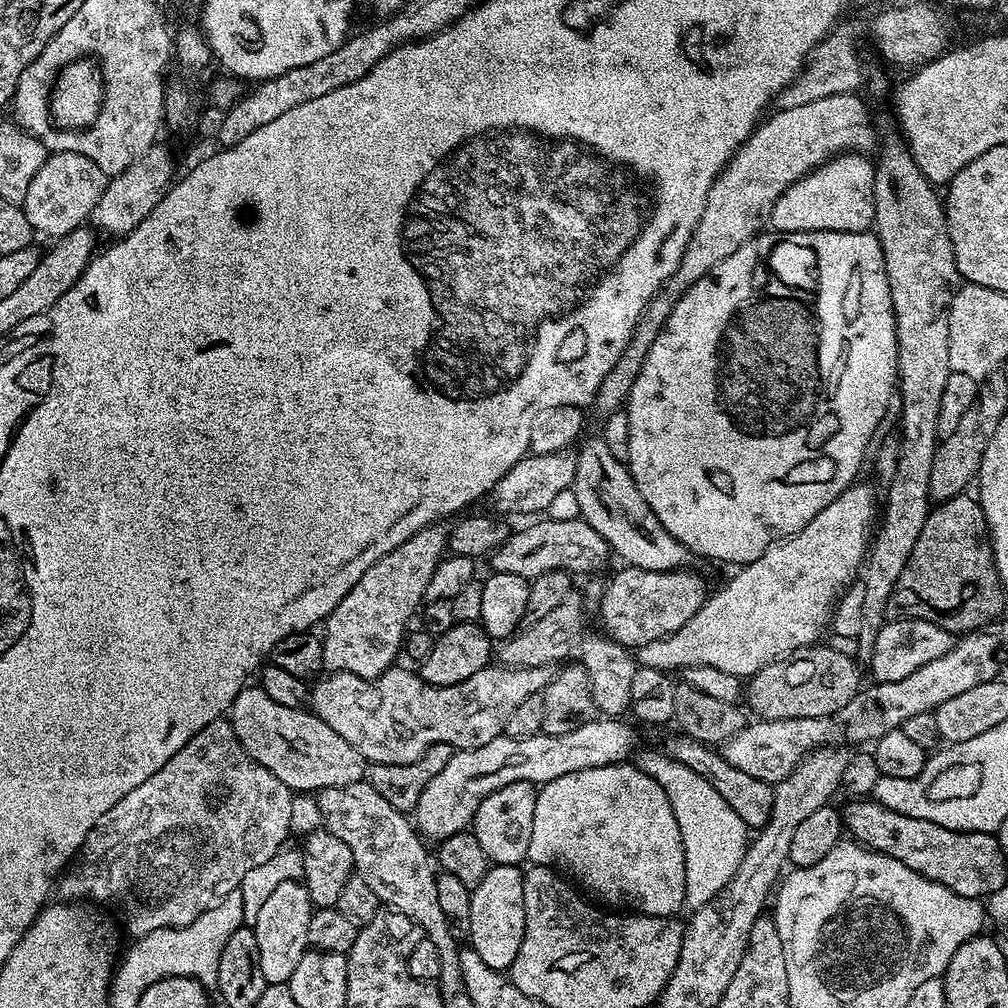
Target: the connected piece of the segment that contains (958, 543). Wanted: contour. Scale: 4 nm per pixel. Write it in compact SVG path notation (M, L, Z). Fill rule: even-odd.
M961 494L937 503L935 507L931 509L926 518L926 526L922 526L922 534L918 534L918 542L914 542L914 550L910 554L910 558L906 562L906 570L902 570L902 578L898 578L898 586L892 591L892 604L895 607L900 607L905 617L914 620L929 620L934 622L938 626L942 626L946 631L953 634L963 634L965 632L975 632L978 628L989 627L1004 612L1004 596L1006 596L1006 590L1002 586L1000 581L1000 575L996 569L996 559L992 553L992 538L988 534L988 523L984 517L984 511L980 505L979 499L975 495L968 496L969 494Z

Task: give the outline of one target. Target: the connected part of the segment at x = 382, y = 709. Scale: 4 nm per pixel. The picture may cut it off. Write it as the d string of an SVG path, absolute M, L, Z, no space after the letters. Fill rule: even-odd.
M489 666L466 678L466 682L458 682L454 686L434 686L427 684L413 669L411 672L408 668L400 667L387 668L374 680L358 678L358 674L349 672L333 672L317 679L310 688L311 711L322 718L330 730L338 730L346 742L364 755L369 765L409 764L422 758L432 744L448 744L453 750L486 746L486 742L502 735L510 714L514 714L517 706L526 698L541 695L554 675L551 667Z

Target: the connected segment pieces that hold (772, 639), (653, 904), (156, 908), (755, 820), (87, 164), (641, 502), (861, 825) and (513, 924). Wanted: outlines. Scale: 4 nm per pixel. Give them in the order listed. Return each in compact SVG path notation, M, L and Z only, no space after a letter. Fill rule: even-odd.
M853 482L801 532L773 544L757 560L733 571L736 573L725 582L724 588L717 592L715 589L698 614L694 614L694 618L682 626L682 630L642 646L638 650L639 663L643 667L669 674L694 666L714 666L714 670L726 670L726 674L750 678L767 664L789 656L800 648L815 645L824 628L826 632L829 627L832 609L836 607L841 592L857 579L870 547L870 537L874 532L872 519L878 516L878 498L876 502L870 485L860 483Z
M632 762L594 766L590 770L578 770L574 774L562 774L562 778L554 778L554 782L543 785L536 793L534 830L530 833L528 860L532 864L544 864L548 868L567 874L585 893L593 892L597 896L597 898L595 897L597 901L605 900L605 902L600 902L616 910L627 910L632 914L646 916L676 916L679 913L679 908L685 907L686 862L684 861L684 847L682 846L682 834L678 826L678 818L674 818L674 810L670 810L670 798L666 798L662 786L658 786L658 782L654 782L654 778L650 778L642 770L638 770L635 763Z
M231 719L210 722L210 726L202 726L202 730L198 730L198 734L194 734L158 774L146 778L142 786L130 790L122 802L110 806L110 810L102 814L100 823L88 831L78 859L59 877L59 899L121 904L128 915L128 932L134 936L132 938L141 938L159 928L182 928L231 891L239 889L250 870L268 862L285 847L284 839L292 832L293 802L292 789L250 759L241 747ZM221 785L228 791L228 797L215 808L208 795Z
M683 734L675 735L665 742L664 748L662 747L663 755L682 762L684 766L690 766L690 770L706 778L706 782L710 782L710 786L714 786L714 790L722 794L726 806L730 806L730 810L734 810L734 814L742 818L745 828L749 830L763 828L774 806L773 785L762 782L758 778L750 778L750 774L738 770L738 766L730 766L730 762L726 762L726 758L715 747L702 744L699 740L691 740L689 736Z
M53 151L38 174L30 178L22 205L33 233L59 238L81 227L91 217L94 206L98 206L108 182L109 177L90 158L77 152Z
M603 438L597 439L596 444L592 440L586 440L575 453L575 478L572 487L581 519L597 530L602 538L606 538L613 555L617 555L627 567L659 572L687 567L687 563L692 560L691 552L658 521L657 515L650 510L649 503L642 498L627 465L614 458Z
M856 798L848 809L843 809L842 824L853 841L863 844L865 848L880 852L884 856L894 858L910 870L954 890L954 894L962 894L966 898L980 900L993 896L1006 882L1004 876L1004 860L1006 854L1000 848L1000 841L991 832L955 832L949 828L938 826L938 822L930 822L922 818L910 818L906 814L898 814L886 806L876 803L872 798Z
M492 864L486 878L471 889L470 930L466 940L470 942L471 951L501 974L511 969L518 950L522 947L522 938L526 930L526 906L522 902L523 871L514 864Z

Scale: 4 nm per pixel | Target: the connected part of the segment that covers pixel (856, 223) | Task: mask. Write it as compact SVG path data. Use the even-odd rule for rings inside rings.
M841 154L803 176L778 198L770 224L778 232L866 232L876 218L873 161L864 154Z

